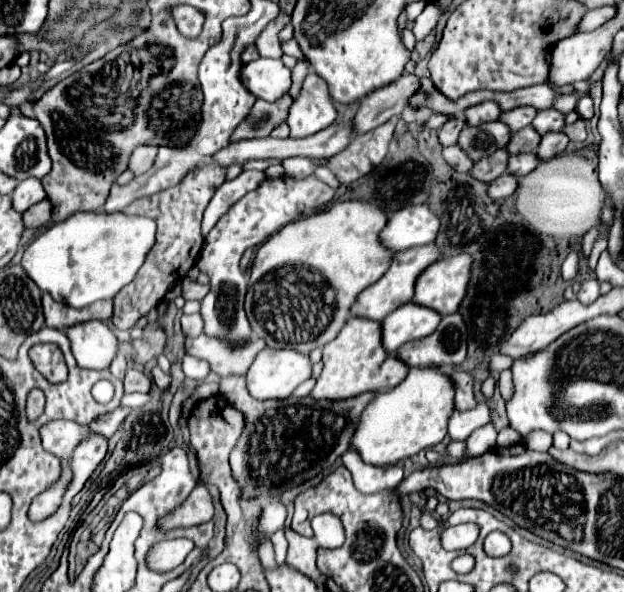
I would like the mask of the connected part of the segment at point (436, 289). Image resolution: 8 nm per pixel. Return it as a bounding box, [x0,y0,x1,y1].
[413,253,471,315]

